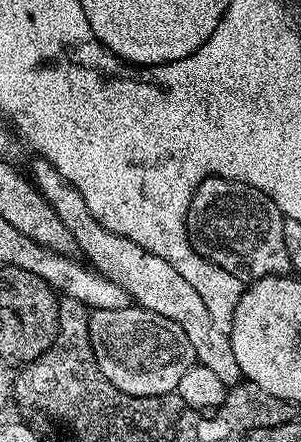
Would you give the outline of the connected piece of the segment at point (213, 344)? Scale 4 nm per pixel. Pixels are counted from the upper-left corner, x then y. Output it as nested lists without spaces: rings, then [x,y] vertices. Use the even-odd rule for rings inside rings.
[[[40,159],[34,160],[33,173],[31,172],[31,180],[37,186],[37,190],[43,195],[43,199],[47,199],[47,203],[59,219],[63,221],[63,225],[71,231],[72,237],[76,241],[78,252],[86,259],[86,262],[97,272],[101,273],[105,278],[111,279],[119,287],[123,287],[127,291],[130,300],[136,306],[149,311],[155,311],[156,314],[166,316],[167,319],[172,319],[175,323],[179,323],[179,327],[183,327],[183,331],[187,334],[187,339],[191,342],[191,347],[195,348],[195,355],[198,364],[210,368],[213,374],[218,377],[227,387],[232,387],[241,380],[241,368],[239,362],[235,360],[235,351],[230,334],[219,327],[219,323],[215,323],[211,316],[211,311],[204,305],[203,299],[199,296],[199,291],[183,278],[183,275],[167,263],[166,260],[160,259],[153,252],[147,251],[137,243],[126,239],[123,235],[117,235],[114,232],[107,231],[101,223],[87,208],[87,203],[83,203],[83,195],[79,195],[79,191],[71,183],[67,183],[67,179],[63,179],[63,175],[59,175],[59,171],[55,171],[55,167],[51,167],[51,163]]]

